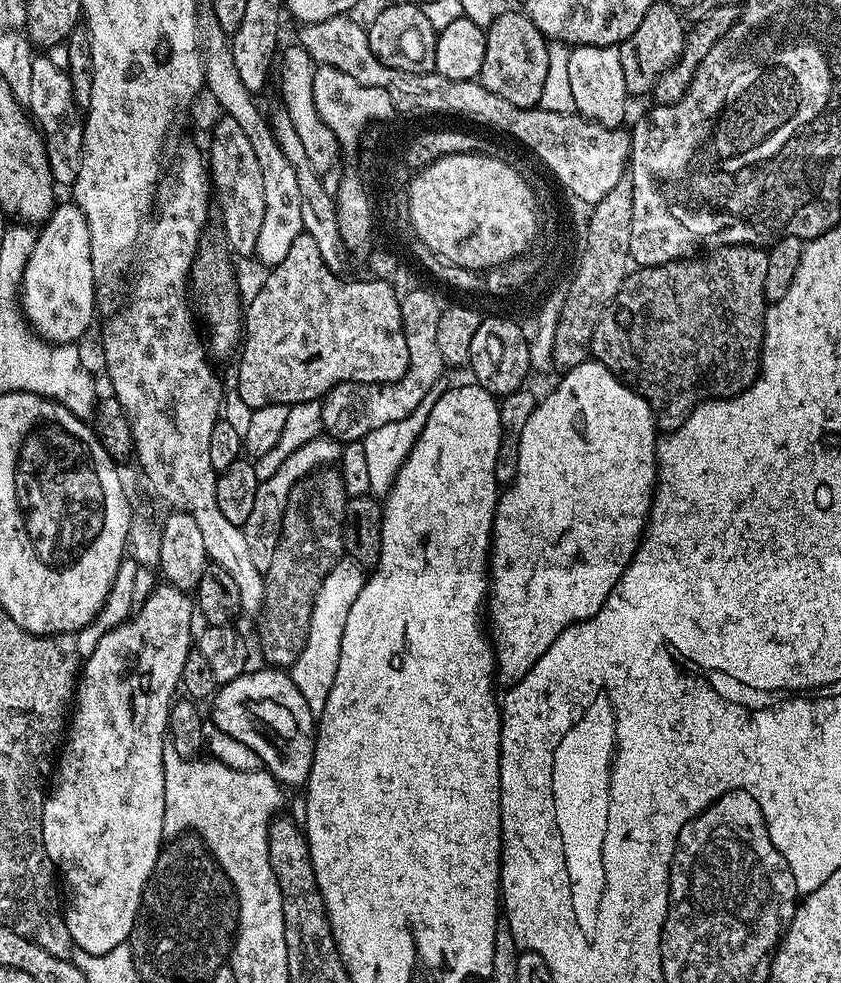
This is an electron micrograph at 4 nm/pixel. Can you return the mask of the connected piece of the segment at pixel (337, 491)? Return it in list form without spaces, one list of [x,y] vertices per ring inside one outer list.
[[[328,466],[313,471],[293,489],[280,544],[274,552],[274,560],[268,572],[264,573],[269,636],[264,644],[264,656],[269,665],[277,668],[287,669],[298,658],[308,637],[316,591],[324,575],[345,555],[344,515],[349,497],[344,496],[344,484],[336,470]]]

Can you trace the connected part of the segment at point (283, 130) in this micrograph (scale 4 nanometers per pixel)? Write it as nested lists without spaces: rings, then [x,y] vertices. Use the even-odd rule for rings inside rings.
[[[276,106],[272,116],[270,112],[270,123],[272,133],[282,150],[286,154],[286,162],[294,166],[294,178],[298,182],[298,195],[302,197],[302,226],[304,231],[314,238],[314,243],[318,245],[318,250],[322,253],[322,258],[331,272],[343,273],[344,256],[346,249],[340,237],[340,227],[338,226],[338,214],[336,213],[336,202],[330,188],[324,185],[325,177],[315,172],[314,167],[310,166],[309,157],[306,155],[305,147],[302,146],[298,133],[294,130],[294,125],[290,120],[290,115],[282,106]]]

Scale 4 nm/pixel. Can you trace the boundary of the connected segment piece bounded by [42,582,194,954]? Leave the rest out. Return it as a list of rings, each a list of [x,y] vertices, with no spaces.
[[[160,582],[131,618],[98,642],[94,654],[83,661],[78,677],[70,727],[54,768],[56,789],[44,797],[42,842],[50,862],[58,866],[63,883],[66,888],[68,883],[72,891],[72,908],[76,912],[68,910],[64,914],[70,938],[76,948],[90,954],[106,954],[131,937],[140,899],[166,840],[164,745],[168,712],[181,687],[183,663],[190,651],[188,623],[192,612],[194,616],[194,600],[185,589]]]

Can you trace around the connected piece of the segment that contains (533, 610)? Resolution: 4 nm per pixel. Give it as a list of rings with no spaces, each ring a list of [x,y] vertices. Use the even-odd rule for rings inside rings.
[[[589,359],[578,366],[567,369],[556,384],[556,389],[548,397],[537,403],[536,409],[522,429],[520,449],[518,450],[518,468],[516,480],[499,493],[496,501],[496,513],[492,523],[492,547],[490,549],[490,579],[488,581],[488,598],[486,601],[486,631],[496,653],[495,679],[511,686],[520,681],[538,658],[550,650],[554,638],[570,626],[589,620],[602,602],[614,590],[622,578],[626,566],[632,560],[644,529],[648,527],[648,515],[652,509],[652,493],[656,486],[656,442],[658,429],[652,408],[633,388],[621,382],[606,366],[597,360]]]

